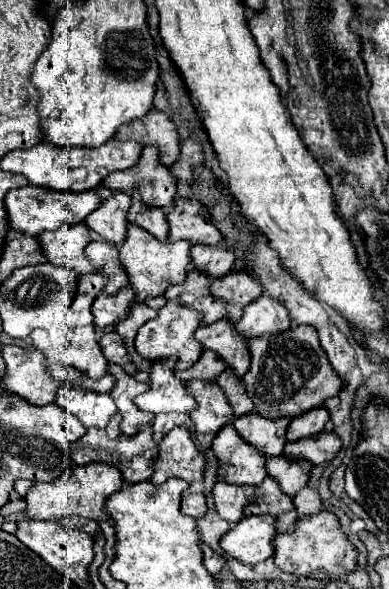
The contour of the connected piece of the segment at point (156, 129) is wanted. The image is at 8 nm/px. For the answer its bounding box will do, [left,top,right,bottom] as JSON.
[116,110,180,168]

